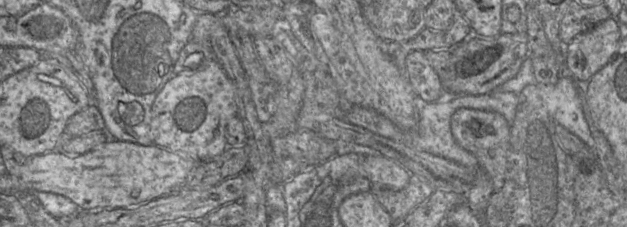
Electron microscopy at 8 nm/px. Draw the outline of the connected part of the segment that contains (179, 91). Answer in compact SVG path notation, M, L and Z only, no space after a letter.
M217 59L203 69L173 75L156 95L149 124L152 143L197 162L211 160L227 148L226 125L237 116L235 87Z

